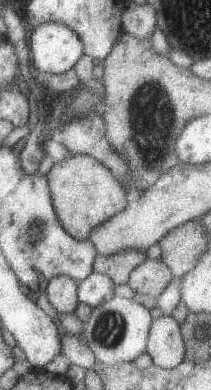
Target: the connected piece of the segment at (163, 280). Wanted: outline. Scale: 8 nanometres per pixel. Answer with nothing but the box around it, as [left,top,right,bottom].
[129,258,175,299]

